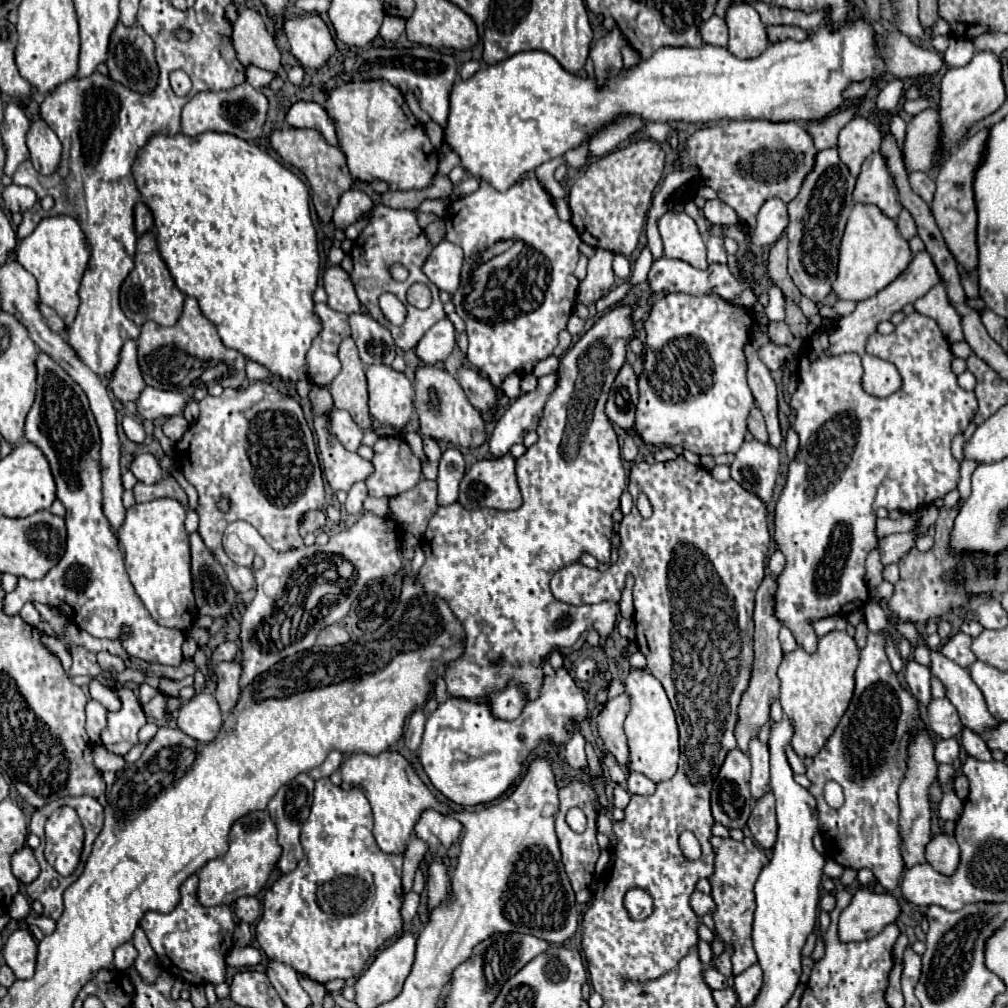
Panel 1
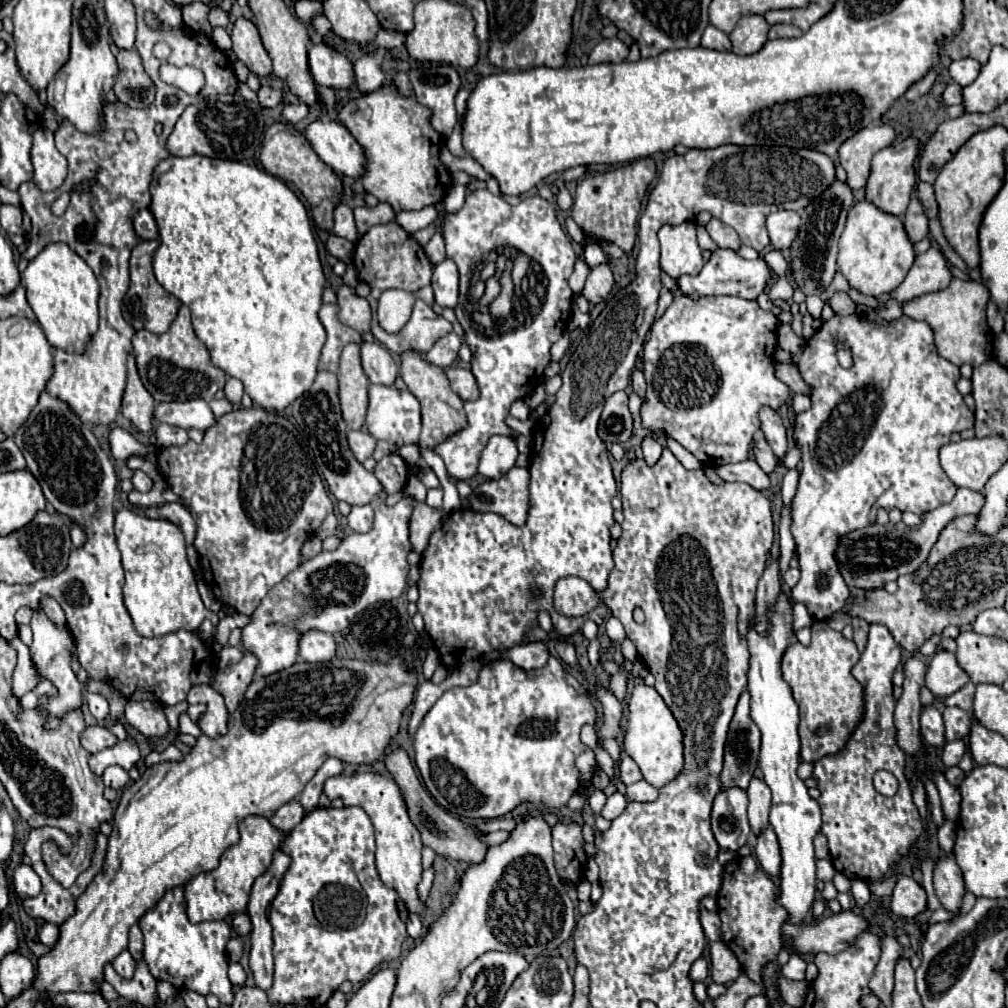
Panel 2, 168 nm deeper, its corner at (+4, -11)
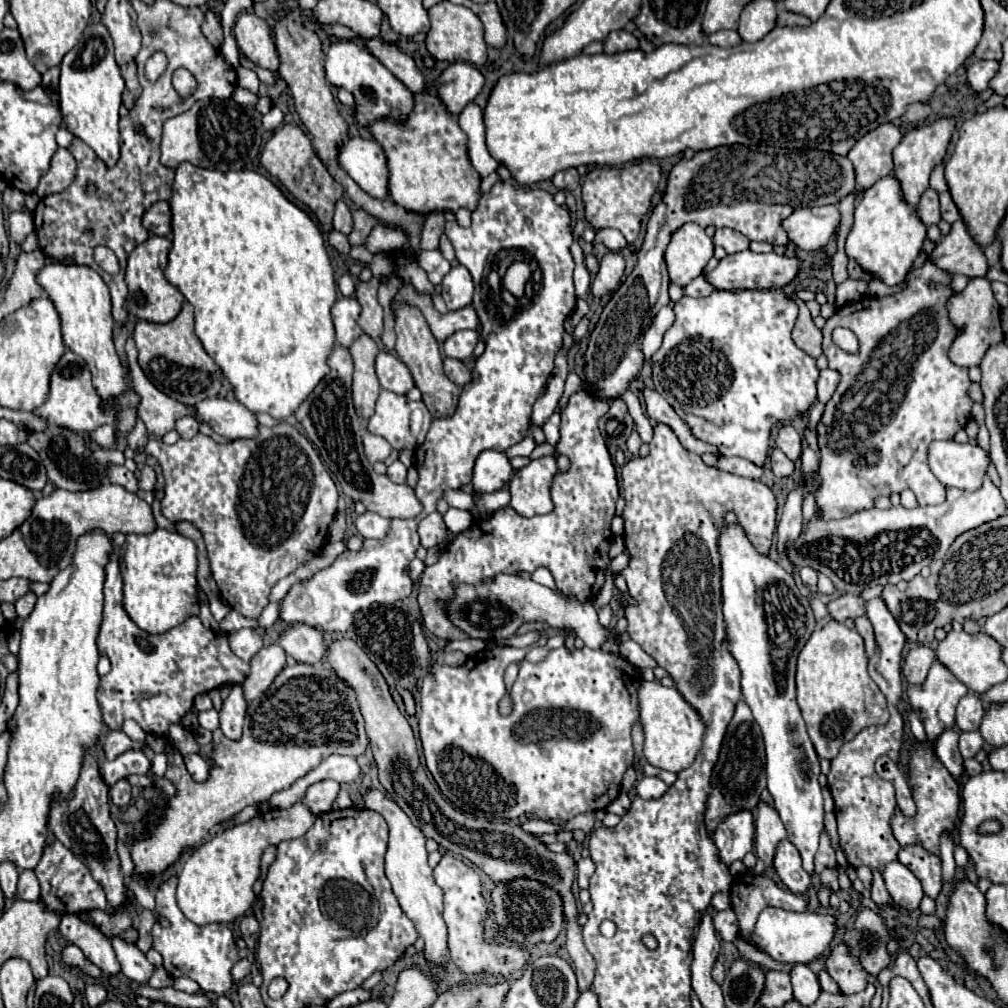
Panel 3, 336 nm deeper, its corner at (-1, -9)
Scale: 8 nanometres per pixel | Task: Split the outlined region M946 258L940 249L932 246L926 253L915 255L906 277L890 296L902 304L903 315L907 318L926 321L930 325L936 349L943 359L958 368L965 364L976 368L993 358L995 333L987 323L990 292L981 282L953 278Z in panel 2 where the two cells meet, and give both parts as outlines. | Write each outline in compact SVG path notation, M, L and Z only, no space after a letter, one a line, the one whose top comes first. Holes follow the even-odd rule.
M932 246L926 253L915 255L912 267L901 285L892 291L891 298L904 304L925 293L933 293L948 287L953 276L946 258L940 249Z
M953 278L948 287L933 293L925 293L902 304L903 315L907 318L926 321L933 331L938 354L957 365L970 364L976 368L993 358L995 333L987 323L987 303L990 292L981 282Z

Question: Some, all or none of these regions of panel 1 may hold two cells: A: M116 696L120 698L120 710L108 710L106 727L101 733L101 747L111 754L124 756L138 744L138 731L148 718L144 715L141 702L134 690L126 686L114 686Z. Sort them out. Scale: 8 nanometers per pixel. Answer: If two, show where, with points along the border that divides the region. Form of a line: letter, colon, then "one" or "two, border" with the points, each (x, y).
A: one

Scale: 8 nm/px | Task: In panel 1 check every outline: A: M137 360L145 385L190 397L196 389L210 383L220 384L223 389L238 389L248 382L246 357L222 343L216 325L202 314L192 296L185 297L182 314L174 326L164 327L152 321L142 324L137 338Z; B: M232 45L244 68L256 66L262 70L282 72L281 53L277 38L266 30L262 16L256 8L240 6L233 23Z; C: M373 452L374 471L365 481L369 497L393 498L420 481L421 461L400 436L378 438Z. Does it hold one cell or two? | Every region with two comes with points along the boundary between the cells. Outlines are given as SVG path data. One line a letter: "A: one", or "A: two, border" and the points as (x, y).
A: one
B: one
C: one

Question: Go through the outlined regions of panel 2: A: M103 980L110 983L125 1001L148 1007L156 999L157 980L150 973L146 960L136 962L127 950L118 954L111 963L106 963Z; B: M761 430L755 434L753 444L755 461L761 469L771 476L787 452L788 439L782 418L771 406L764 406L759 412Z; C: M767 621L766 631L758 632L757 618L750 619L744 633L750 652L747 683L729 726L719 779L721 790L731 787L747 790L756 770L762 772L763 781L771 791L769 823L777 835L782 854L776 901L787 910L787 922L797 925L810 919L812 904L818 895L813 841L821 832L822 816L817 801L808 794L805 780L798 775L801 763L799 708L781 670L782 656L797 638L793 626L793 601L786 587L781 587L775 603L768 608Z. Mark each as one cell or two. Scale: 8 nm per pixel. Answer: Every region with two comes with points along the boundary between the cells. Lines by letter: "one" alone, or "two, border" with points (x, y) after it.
A: two, border (137, 962), (134, 974), (130, 979), (123, 978), (113, 968), (111, 963)
B: two, border (760, 430), (773, 454), (778, 459)
C: two, border (745, 690), (749, 695), (749, 718), (760, 733), (759, 751), (757, 754), (758, 768)

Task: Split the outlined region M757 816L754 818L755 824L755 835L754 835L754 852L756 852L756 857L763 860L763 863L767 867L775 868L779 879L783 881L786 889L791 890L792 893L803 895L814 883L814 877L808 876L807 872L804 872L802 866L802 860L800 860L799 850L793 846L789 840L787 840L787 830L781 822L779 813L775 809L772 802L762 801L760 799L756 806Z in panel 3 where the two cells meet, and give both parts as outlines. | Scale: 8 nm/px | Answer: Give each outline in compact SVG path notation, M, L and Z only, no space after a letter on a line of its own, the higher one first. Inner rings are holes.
M760 799L756 811L753 851L756 852L756 857L763 860L763 863L770 868L777 843L787 838L787 830L772 802Z
M786 838L777 843L772 867L775 868L786 889L791 890L792 893L803 895L814 886L811 882L814 877L804 872L799 850Z

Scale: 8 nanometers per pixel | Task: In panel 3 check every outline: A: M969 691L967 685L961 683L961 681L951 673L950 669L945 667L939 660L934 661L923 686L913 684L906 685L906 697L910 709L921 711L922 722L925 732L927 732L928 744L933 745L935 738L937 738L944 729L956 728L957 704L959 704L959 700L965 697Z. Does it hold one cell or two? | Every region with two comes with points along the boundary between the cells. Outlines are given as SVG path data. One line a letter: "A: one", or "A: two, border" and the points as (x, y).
A: one

